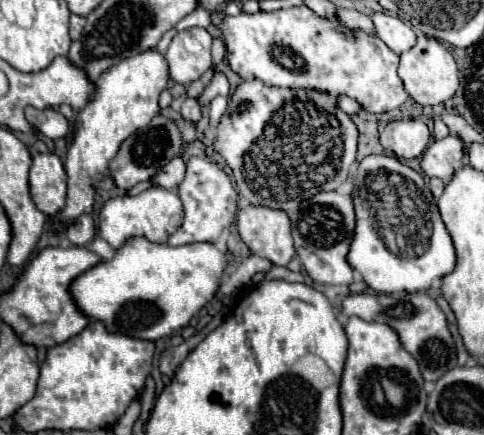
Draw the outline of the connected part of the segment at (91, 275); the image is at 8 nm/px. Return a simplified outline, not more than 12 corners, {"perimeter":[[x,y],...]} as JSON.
{"perimeter":[[128,239],[74,279],[80,311],[156,341],[230,265],[214,243]]}

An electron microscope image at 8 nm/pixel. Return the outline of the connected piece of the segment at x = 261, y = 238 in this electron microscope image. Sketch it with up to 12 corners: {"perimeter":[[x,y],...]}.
{"perimeter":[[244,205],[238,233],[254,255],[294,257],[286,211]]}

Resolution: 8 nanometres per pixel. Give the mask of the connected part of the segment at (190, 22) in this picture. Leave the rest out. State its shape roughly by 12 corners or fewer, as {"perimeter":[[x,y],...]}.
{"perimeter":[[202,7],[186,15],[176,29],[208,27],[210,13]]}

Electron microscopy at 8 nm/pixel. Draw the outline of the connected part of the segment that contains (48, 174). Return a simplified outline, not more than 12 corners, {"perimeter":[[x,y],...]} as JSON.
{"perimeter":[[40,153],[30,193],[46,215],[62,211],[66,171],[56,153]]}

